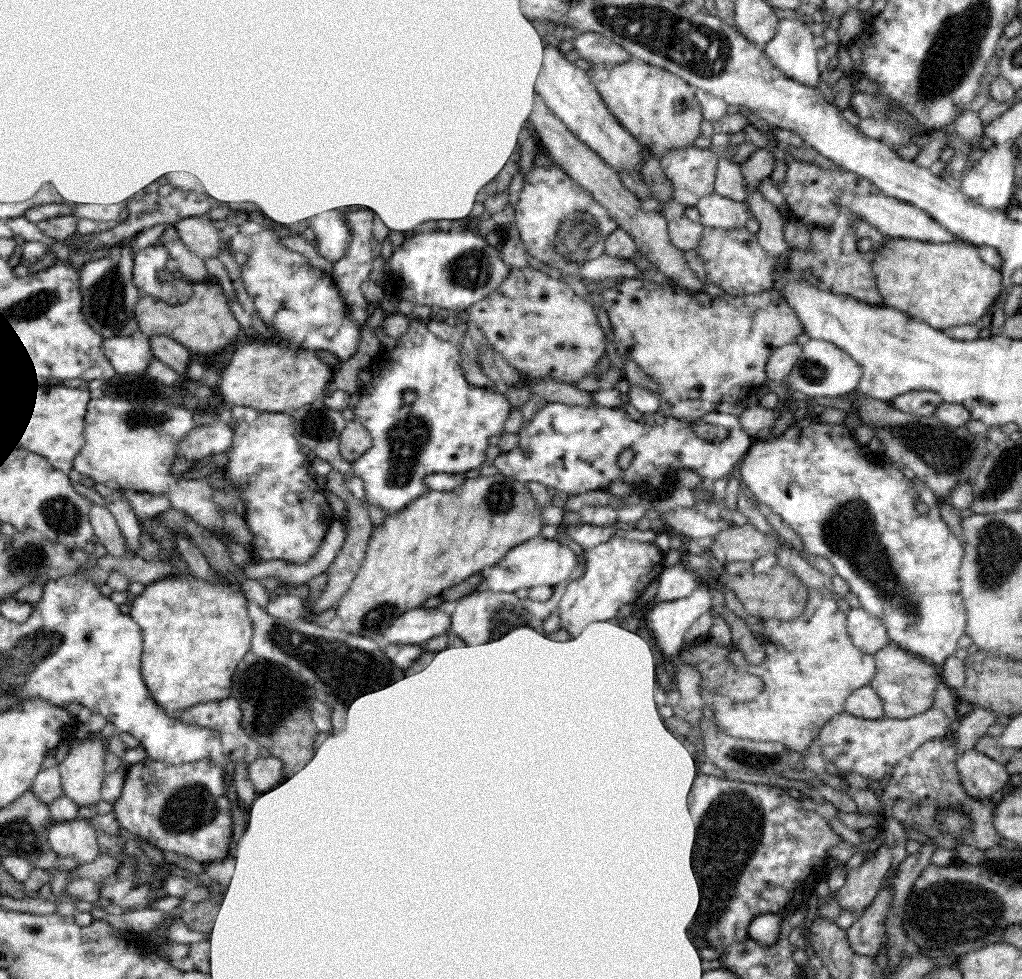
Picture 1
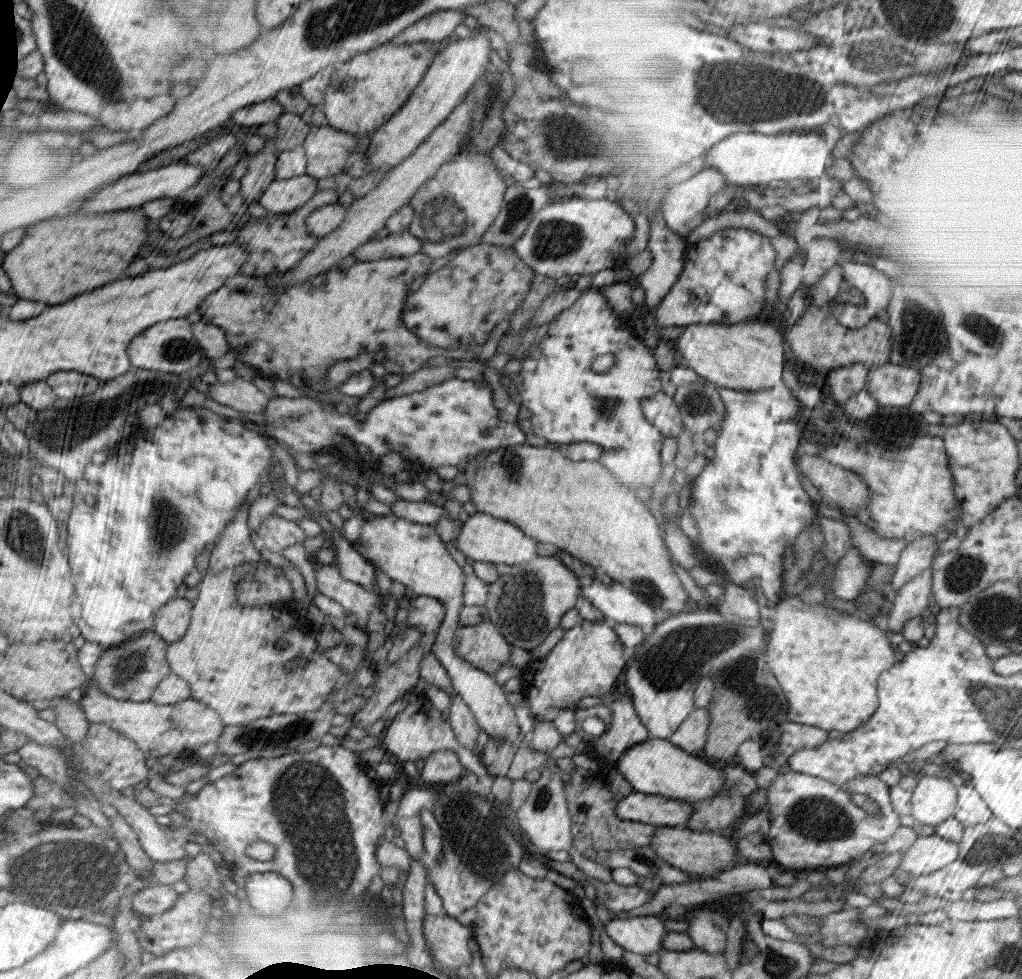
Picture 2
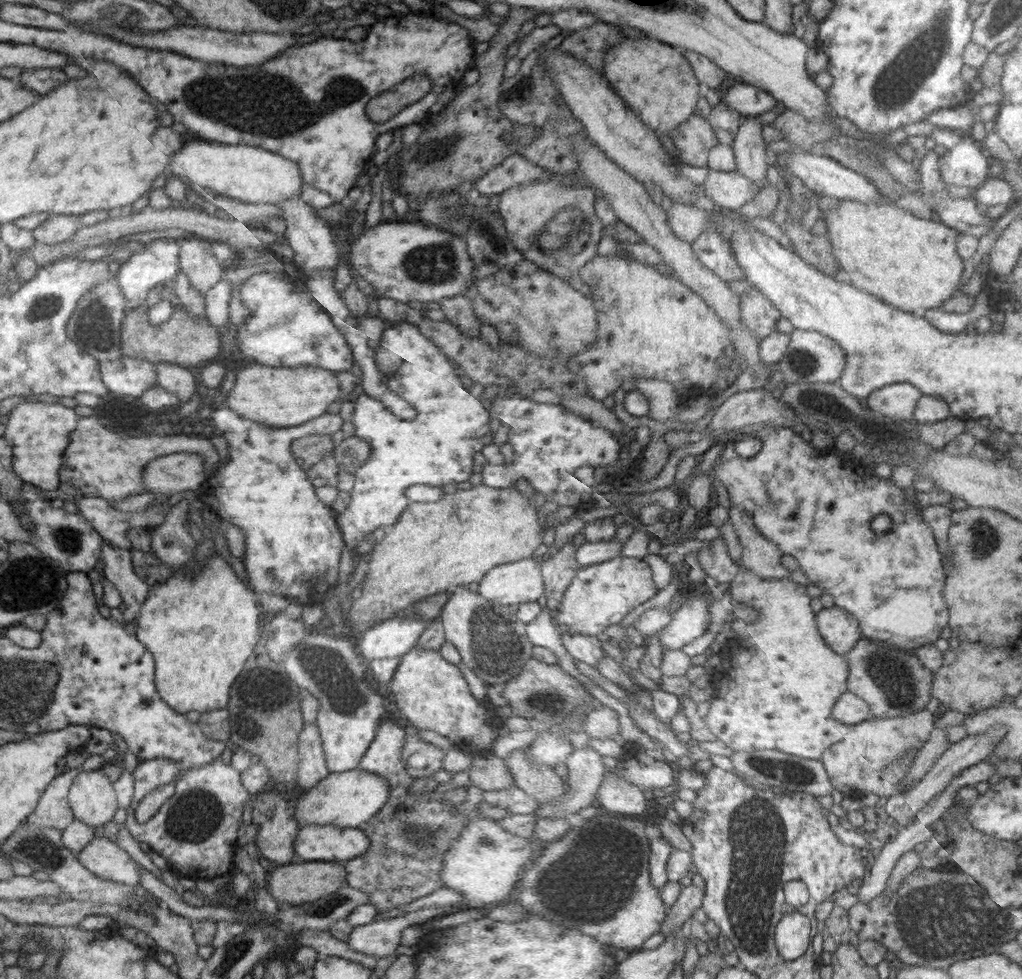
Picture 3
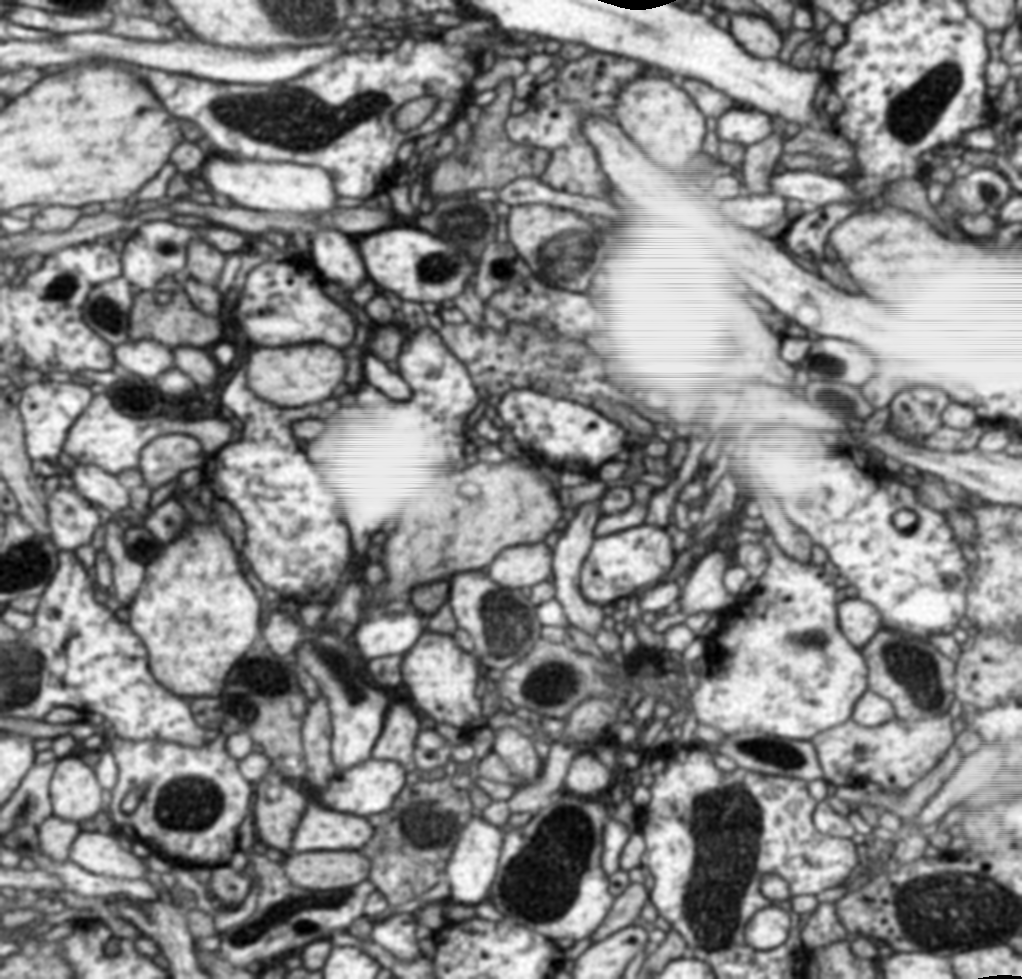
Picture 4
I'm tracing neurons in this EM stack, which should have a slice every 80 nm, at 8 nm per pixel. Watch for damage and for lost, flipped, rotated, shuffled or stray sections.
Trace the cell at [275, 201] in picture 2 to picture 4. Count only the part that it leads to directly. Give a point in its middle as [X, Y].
[756, 212]

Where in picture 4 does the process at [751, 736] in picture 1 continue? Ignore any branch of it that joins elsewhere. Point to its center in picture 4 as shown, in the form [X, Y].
[778, 665]

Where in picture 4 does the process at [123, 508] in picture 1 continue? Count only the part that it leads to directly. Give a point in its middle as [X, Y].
[93, 482]

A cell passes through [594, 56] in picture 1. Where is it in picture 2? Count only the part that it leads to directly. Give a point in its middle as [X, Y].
[436, 27]

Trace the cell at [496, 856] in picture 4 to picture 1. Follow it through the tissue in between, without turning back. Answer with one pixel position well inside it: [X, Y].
[617, 571]

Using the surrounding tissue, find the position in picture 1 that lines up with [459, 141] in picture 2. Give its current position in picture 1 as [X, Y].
[564, 167]

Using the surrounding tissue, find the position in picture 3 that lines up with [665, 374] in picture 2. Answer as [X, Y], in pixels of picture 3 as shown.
[347, 420]

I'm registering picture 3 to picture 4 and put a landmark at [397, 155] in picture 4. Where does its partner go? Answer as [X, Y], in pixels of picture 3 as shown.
[375, 144]

